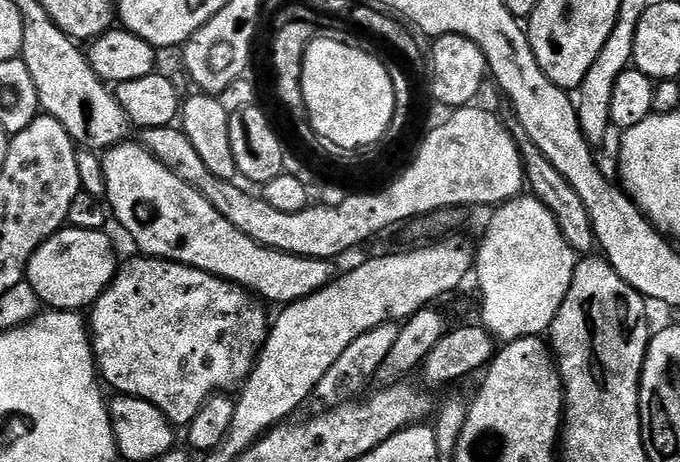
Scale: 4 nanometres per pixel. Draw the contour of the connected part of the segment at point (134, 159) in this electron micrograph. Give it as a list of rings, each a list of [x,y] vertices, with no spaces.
[[[125,142],[123,144],[116,144],[103,153],[102,159],[104,162],[104,173],[106,174],[106,190],[108,191],[106,203],[111,215],[114,217],[115,223],[117,220],[128,231],[129,238],[140,247],[139,251],[143,255],[155,256],[158,260],[173,260],[176,264],[185,264],[191,268],[208,272],[211,276],[229,280],[231,284],[236,284],[244,289],[244,291],[252,293],[253,297],[259,298],[269,305],[271,305],[270,303],[276,304],[275,306],[287,306],[298,302],[302,298],[306,298],[310,294],[322,290],[337,275],[338,269],[335,268],[337,265],[333,261],[323,260],[322,258],[306,258],[298,254],[286,254],[282,250],[274,250],[273,248],[262,246],[258,242],[254,242],[254,238],[246,238],[246,234],[242,234],[242,230],[237,230],[232,223],[226,222],[226,218],[222,218],[222,214],[218,214],[218,210],[214,210],[214,206],[210,206],[210,202],[206,202],[206,198],[202,198],[202,194],[198,194],[198,190],[194,190],[194,186],[186,186],[186,182],[182,182],[182,178],[177,178],[176,175],[170,174],[170,170],[166,170],[166,166],[162,166],[162,162],[158,162],[148,153],[143,143],[132,143]]]

